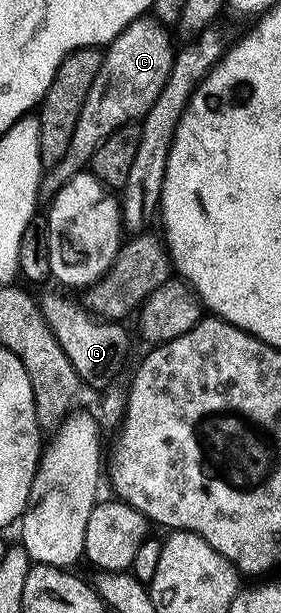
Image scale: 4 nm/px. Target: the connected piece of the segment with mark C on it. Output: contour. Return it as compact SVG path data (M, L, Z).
M154 16L134 18L109 44L104 51L102 66L90 86L69 152L63 159L50 167L39 183L40 199L50 200L74 174L80 173L90 163L100 141L114 132L118 126L125 126L142 119L147 110L158 100L163 85L174 64L176 47L171 47L172 32Z

